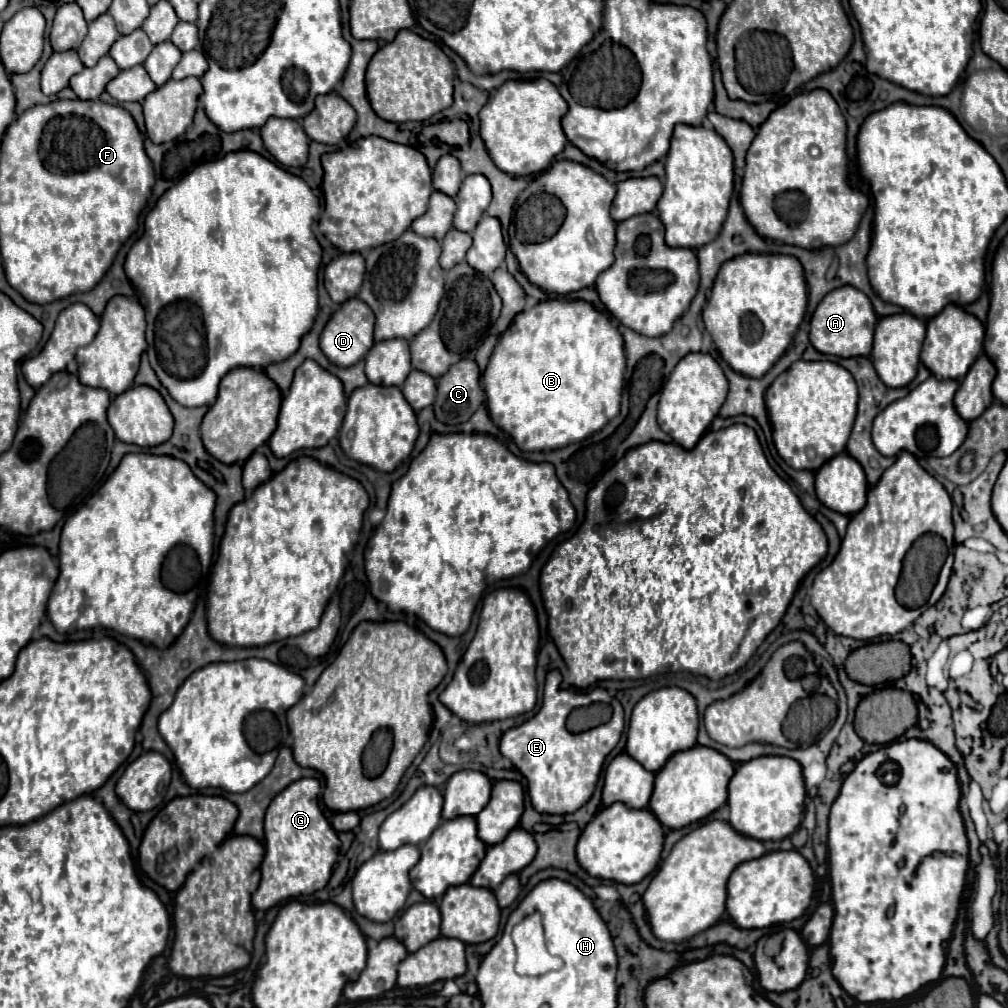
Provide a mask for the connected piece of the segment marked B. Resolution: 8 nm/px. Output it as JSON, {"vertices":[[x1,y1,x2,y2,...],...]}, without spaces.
{"vertices":[[549,299,549,301,537,303,529,311,523,311,523,313,519,313,519,317,515,317,515,321,509,325,509,329,499,337,485,371,487,371,487,381,483,375,483,383,485,383,485,395,487,395,487,409,489,409,489,415,495,421,495,425,499,425,503,431,507,431,515,439,515,443,521,451,559,449,559,447,565,447,569,443,583,441,585,437,603,429,613,417,619,415,619,403,621,403,621,391,623,391,623,373,625,373,623,337,621,337,619,329,611,323,611,319,605,313,597,311,589,301,583,301,583,299,573,299,573,301]]}

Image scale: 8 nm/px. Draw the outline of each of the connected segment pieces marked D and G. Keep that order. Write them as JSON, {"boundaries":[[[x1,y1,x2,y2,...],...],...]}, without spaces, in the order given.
{"boundaries":[[[351,297,351,301,345,301,327,321,323,333,321,333,321,351,329,357,331,363,339,367,355,365,363,355,371,349,373,341,373,323,375,317,367,303,363,303,359,297]],[[303,777,293,781,271,801,265,813,265,859,261,863,261,883,253,893,255,909,267,911,279,901,311,895,327,885,341,843,319,809,319,789,319,779]]]}

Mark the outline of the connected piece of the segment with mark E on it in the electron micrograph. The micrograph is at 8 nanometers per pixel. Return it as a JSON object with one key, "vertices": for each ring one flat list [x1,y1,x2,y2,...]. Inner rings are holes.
{"vertices":[[553,669,547,673,547,679,545,679,541,709,529,721,517,727,511,727,503,733,501,753,507,759,511,759,511,763,527,777,529,795,531,795,533,807,539,813,551,813,551,815,575,813,591,799,603,761,619,743,623,725,625,725,623,707,615,697,611,697,601,687,595,687,591,691,589,689,587,691,561,689,561,673,559,669],[585,703,593,703,593,705,581,707],[607,703,611,703,613,707],[565,719,567,719,567,727,565,727]]}

